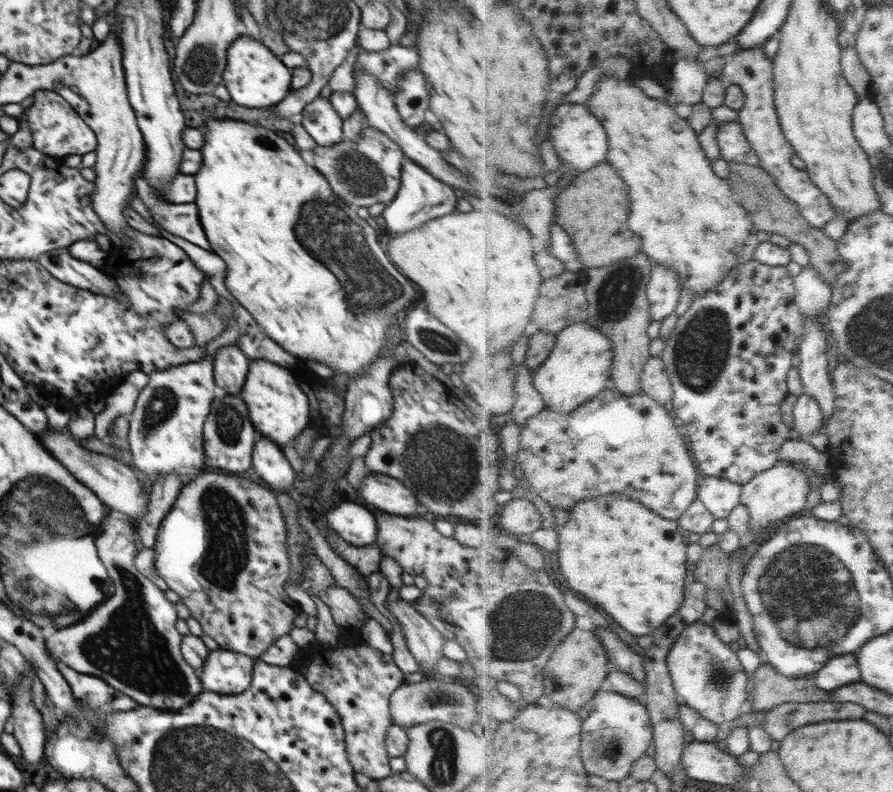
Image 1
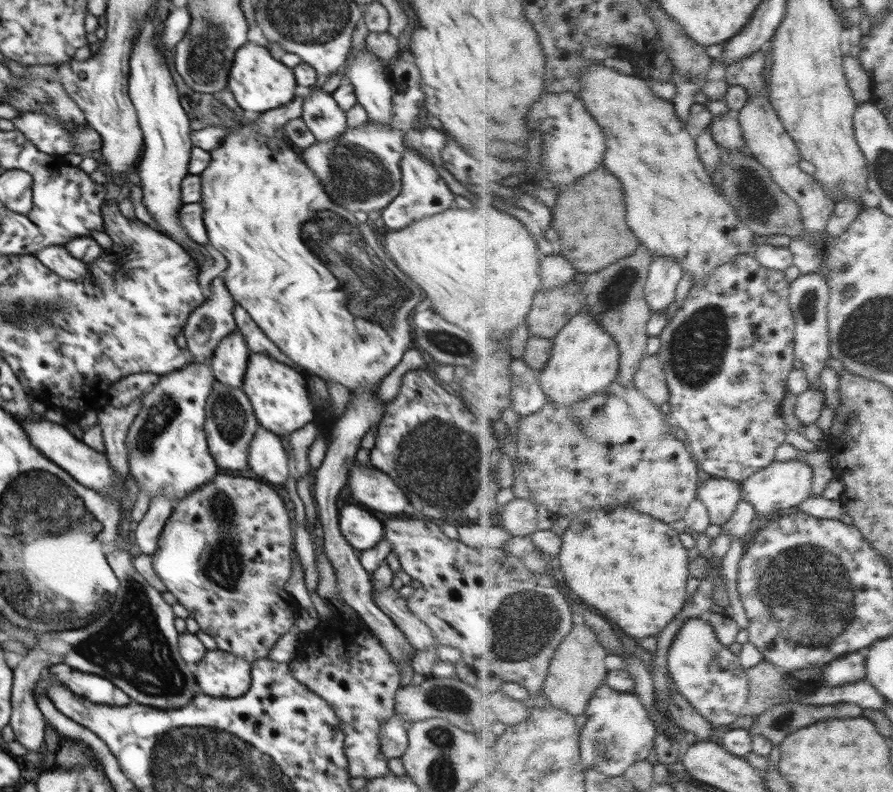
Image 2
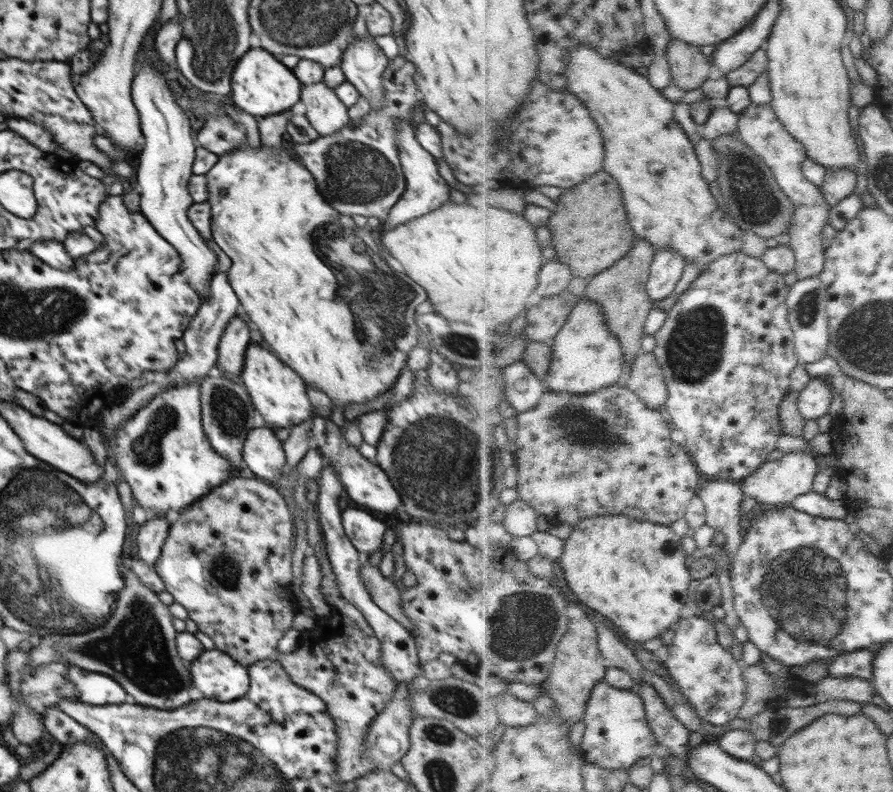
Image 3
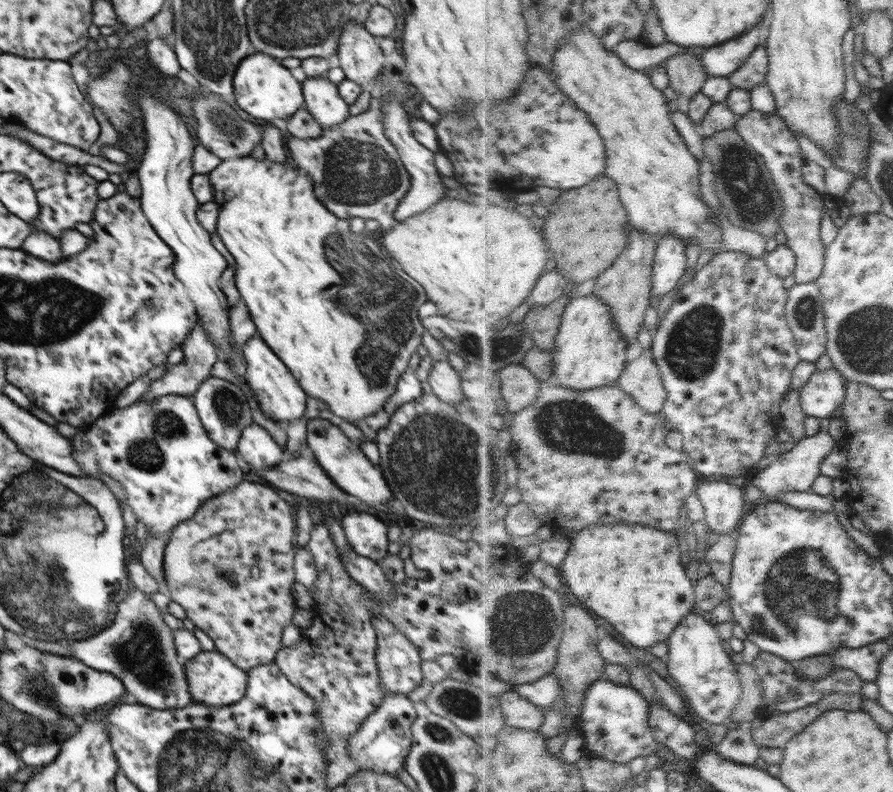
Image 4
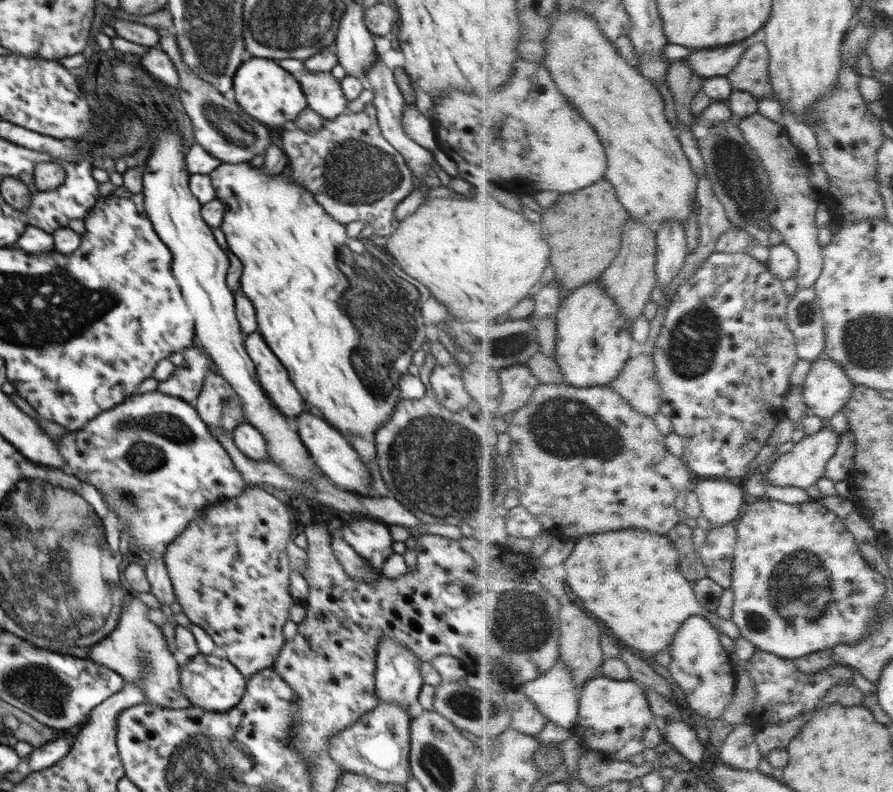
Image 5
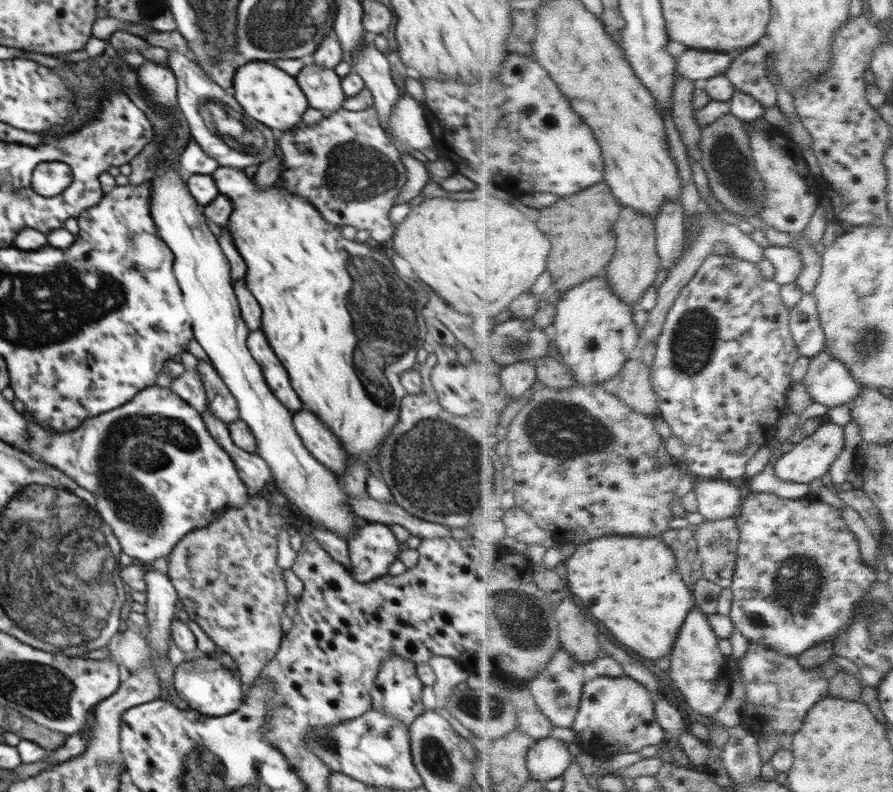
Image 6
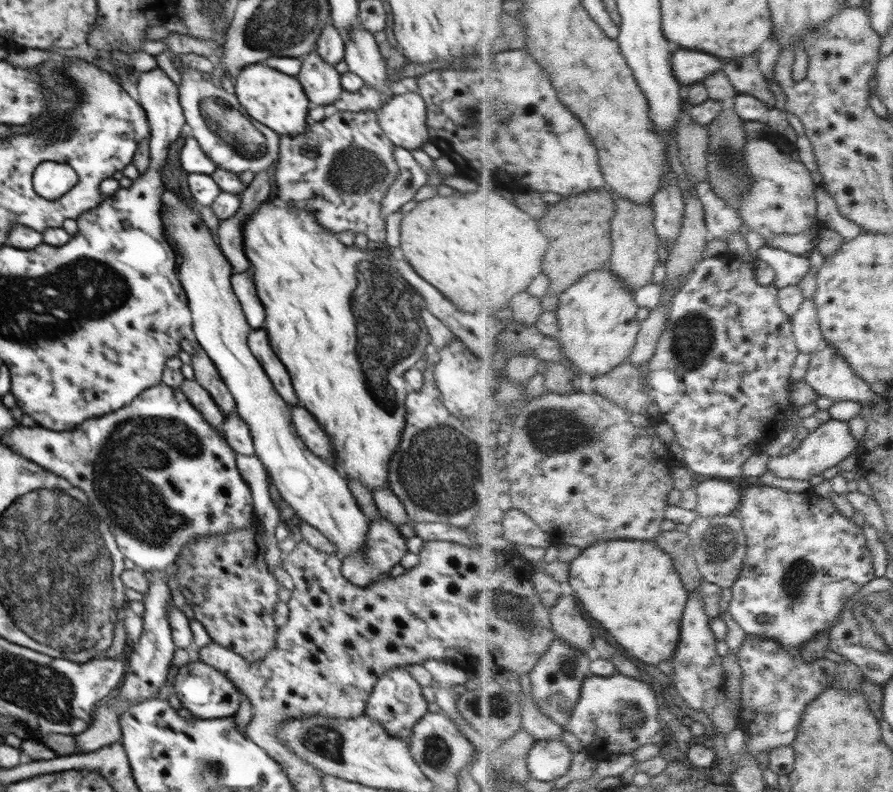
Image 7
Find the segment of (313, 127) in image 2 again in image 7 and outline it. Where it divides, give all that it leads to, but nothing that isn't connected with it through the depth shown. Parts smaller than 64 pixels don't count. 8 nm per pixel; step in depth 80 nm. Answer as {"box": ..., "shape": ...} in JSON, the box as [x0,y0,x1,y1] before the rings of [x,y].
{"box":[296,50,343,110],"shape":[[[315,50],[301,59],[301,69],[296,78],[303,86],[312,105],[327,106],[332,110],[333,102],[343,91],[341,74],[335,65],[328,64]]]}

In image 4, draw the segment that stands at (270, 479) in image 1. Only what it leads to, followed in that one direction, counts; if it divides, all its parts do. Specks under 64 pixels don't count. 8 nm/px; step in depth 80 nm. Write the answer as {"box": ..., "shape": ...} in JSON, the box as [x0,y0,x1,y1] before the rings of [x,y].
{"box":[237,424,287,472],"shape":[[[256,424],[244,428],[243,434],[240,434],[237,450],[254,472],[260,472],[287,459],[280,445],[262,426]]]}

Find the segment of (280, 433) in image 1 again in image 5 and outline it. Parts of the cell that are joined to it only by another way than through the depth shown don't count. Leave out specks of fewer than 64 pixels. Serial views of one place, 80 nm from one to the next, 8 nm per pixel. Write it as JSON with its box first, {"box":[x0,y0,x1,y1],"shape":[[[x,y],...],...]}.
{"box":[244,330,306,420],"shape":[[[256,330],[245,337],[244,344],[248,356],[254,362],[258,382],[272,406],[276,406],[288,420],[305,412],[306,403],[302,395],[292,384],[286,368],[272,353],[264,337]]]}

